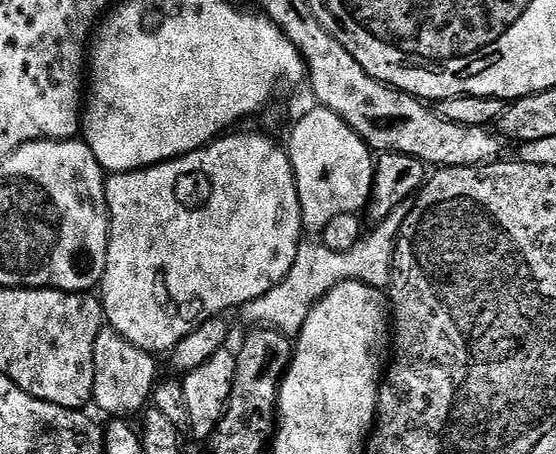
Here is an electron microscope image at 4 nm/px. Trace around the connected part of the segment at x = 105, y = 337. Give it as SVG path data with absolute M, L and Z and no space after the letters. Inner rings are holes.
M104 328L97 336L97 344L93 344L94 405L99 405L105 413L111 414L107 416L131 416L127 414L135 413L138 415L153 398L153 391L157 385L155 362L156 355L129 344L129 340L125 340L125 336L121 336L115 330Z

